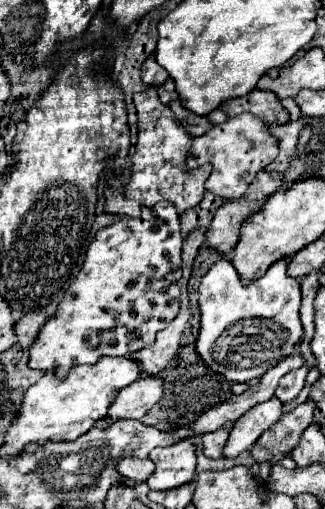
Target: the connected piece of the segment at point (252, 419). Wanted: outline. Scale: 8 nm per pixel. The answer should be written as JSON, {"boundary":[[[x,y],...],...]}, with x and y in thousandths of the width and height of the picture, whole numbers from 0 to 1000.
{"boundary":[[[849,778],[806,794],[788,794],[720,833],[683,892],[695,900],[726,900],[738,888],[775,880],[775,872],[800,861],[800,853],[812,853],[837,833],[849,833],[862,817],[868,817],[868,790],[849,786]]]}

